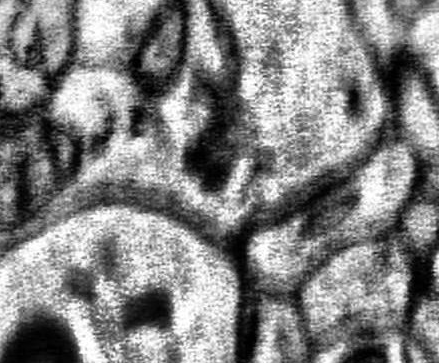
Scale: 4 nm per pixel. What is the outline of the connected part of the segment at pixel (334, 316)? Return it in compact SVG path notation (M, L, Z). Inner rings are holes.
M383 239L351 243L332 259L324 258L307 276L302 284L303 292L297 298L308 332L318 336L335 331L354 319L406 316L413 306L411 294L415 291L415 271L410 258L412 256L402 242L386 243Z

